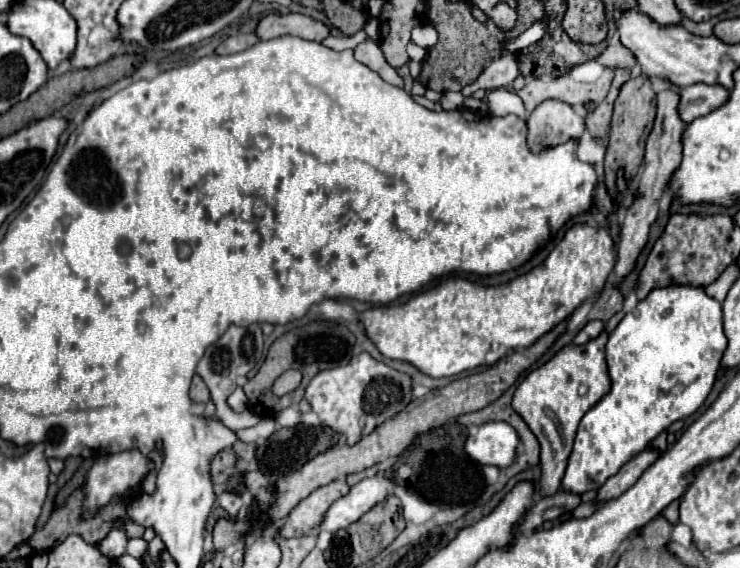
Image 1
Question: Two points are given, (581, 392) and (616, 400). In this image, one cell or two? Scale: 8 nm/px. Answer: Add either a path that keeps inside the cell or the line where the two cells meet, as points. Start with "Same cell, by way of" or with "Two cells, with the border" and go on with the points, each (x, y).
Two cells, with the border (566, 471), (568, 458), (573, 450), (575, 435), (584, 414), (592, 406), (598, 404), (611, 390), (611, 380), (605, 359), (605, 347), (609, 335)

